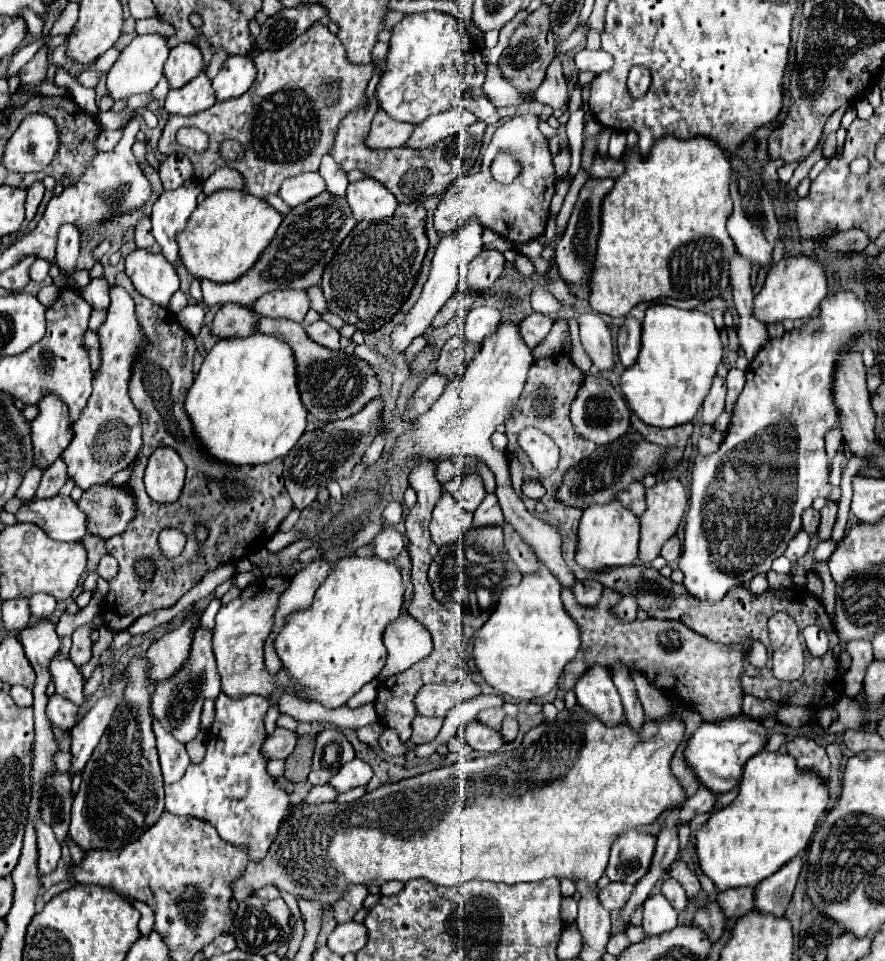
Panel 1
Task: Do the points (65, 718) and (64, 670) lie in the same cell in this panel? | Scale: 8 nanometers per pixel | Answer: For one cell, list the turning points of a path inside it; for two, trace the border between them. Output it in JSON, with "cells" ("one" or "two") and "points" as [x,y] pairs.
{"cells":"two","points":[[56,692],[59,693],[59,695],[65,697],[66,700],[72,701],[75,705],[79,706]]}

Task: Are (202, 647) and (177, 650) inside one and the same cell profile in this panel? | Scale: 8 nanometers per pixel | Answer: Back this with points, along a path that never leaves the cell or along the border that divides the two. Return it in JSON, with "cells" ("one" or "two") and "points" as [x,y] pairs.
{"cells":"two","points":[[151,691],[155,690],[158,684],[172,680],[188,664],[198,620]]}

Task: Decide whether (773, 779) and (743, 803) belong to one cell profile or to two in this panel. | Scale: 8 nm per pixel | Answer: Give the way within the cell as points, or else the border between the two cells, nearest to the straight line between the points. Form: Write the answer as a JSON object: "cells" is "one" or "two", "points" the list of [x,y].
{"cells":"one","points":[[769,790],[767,803],[748,802]]}

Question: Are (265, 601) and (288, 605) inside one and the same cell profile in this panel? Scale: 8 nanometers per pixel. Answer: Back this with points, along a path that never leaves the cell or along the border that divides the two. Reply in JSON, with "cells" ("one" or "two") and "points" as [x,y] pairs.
{"cells":"two","points":[[282,666],[277,673],[269,672],[265,665],[265,644],[272,633],[274,612],[276,611],[279,597],[289,587],[290,578]]}

